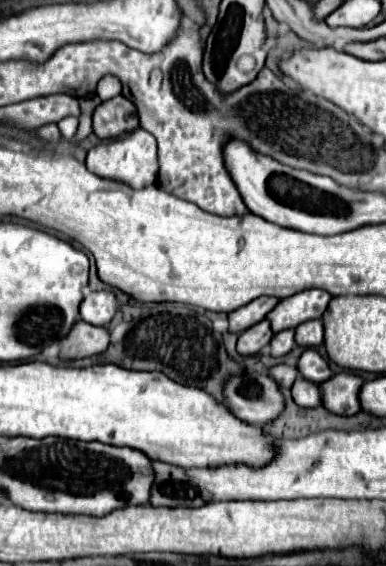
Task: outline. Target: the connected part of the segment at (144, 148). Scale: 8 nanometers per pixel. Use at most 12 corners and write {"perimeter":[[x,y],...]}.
{"perimeter":[[144,129],[92,147],[86,167],[134,189],[156,183],[156,139]]}

